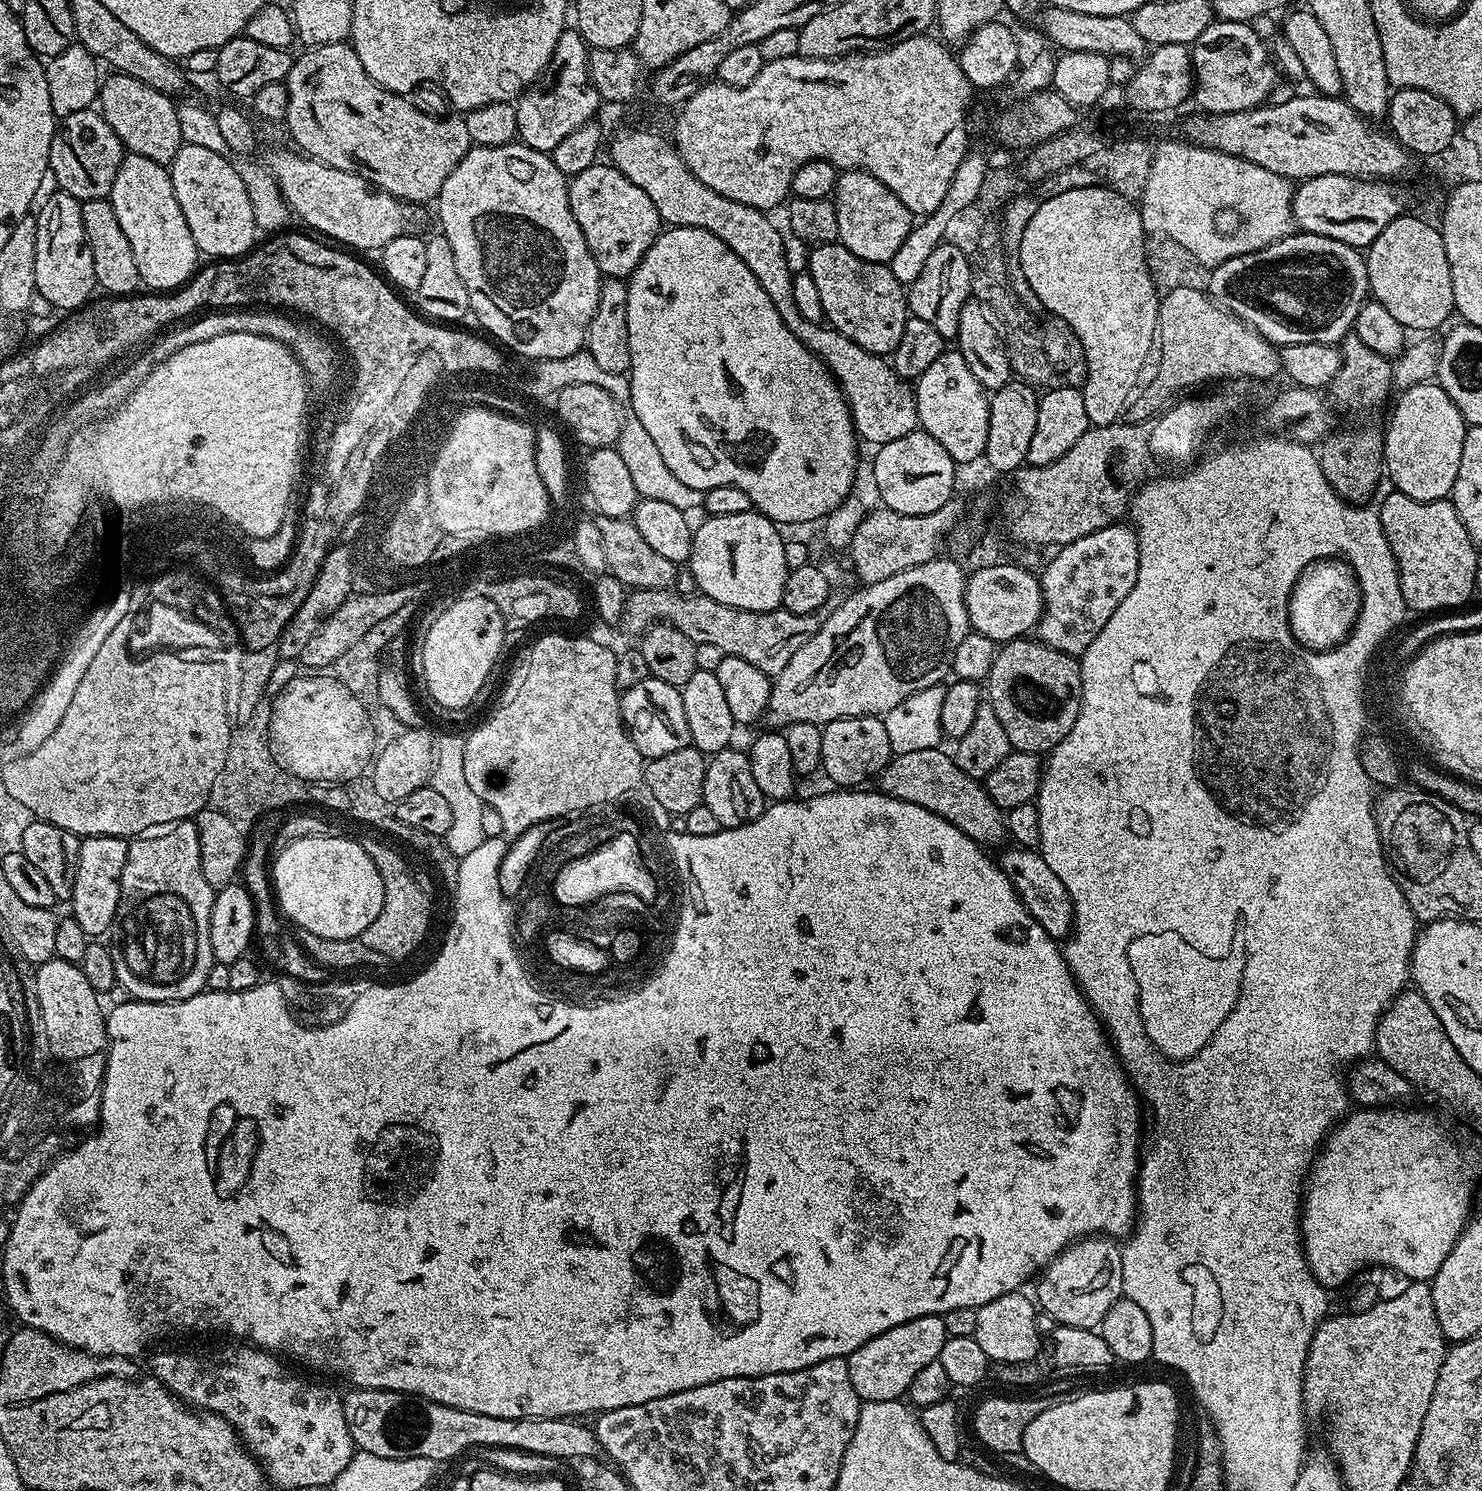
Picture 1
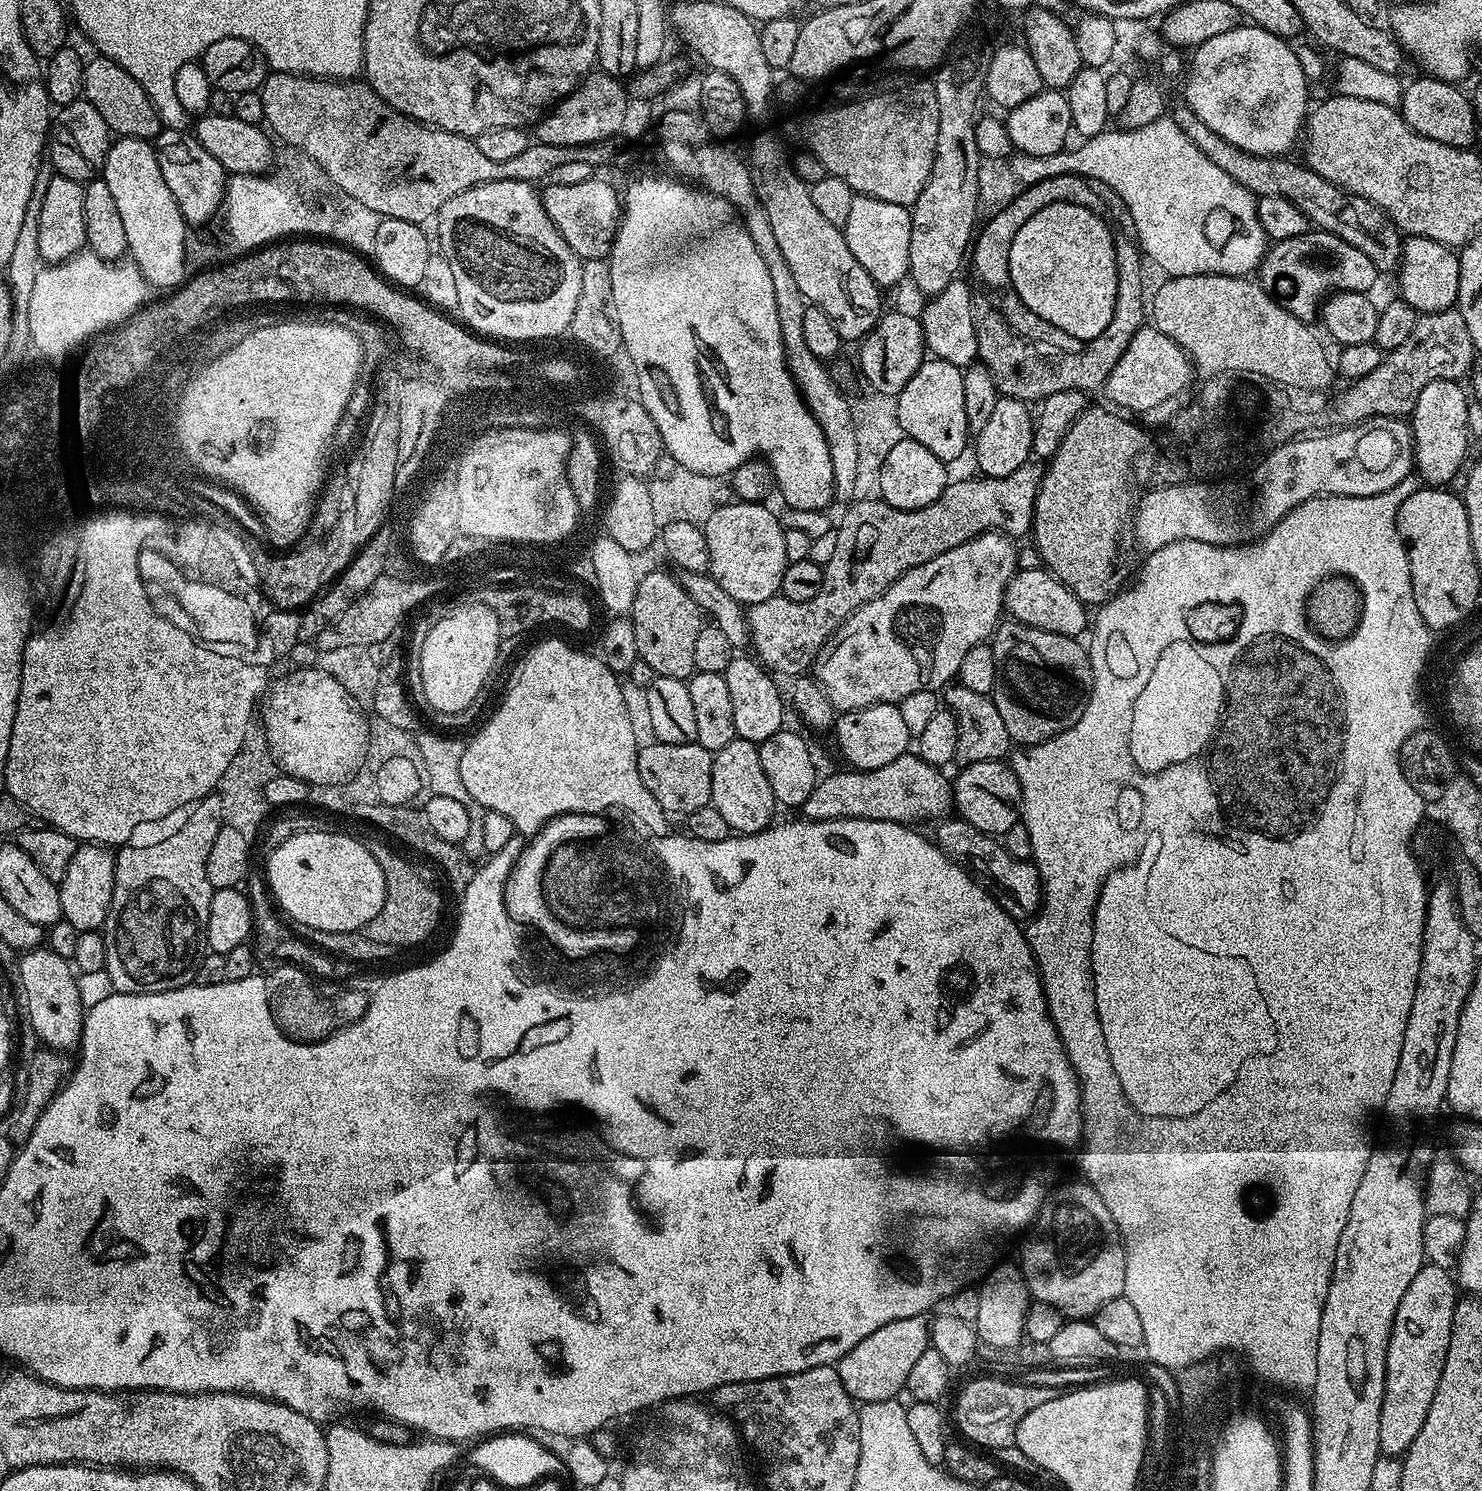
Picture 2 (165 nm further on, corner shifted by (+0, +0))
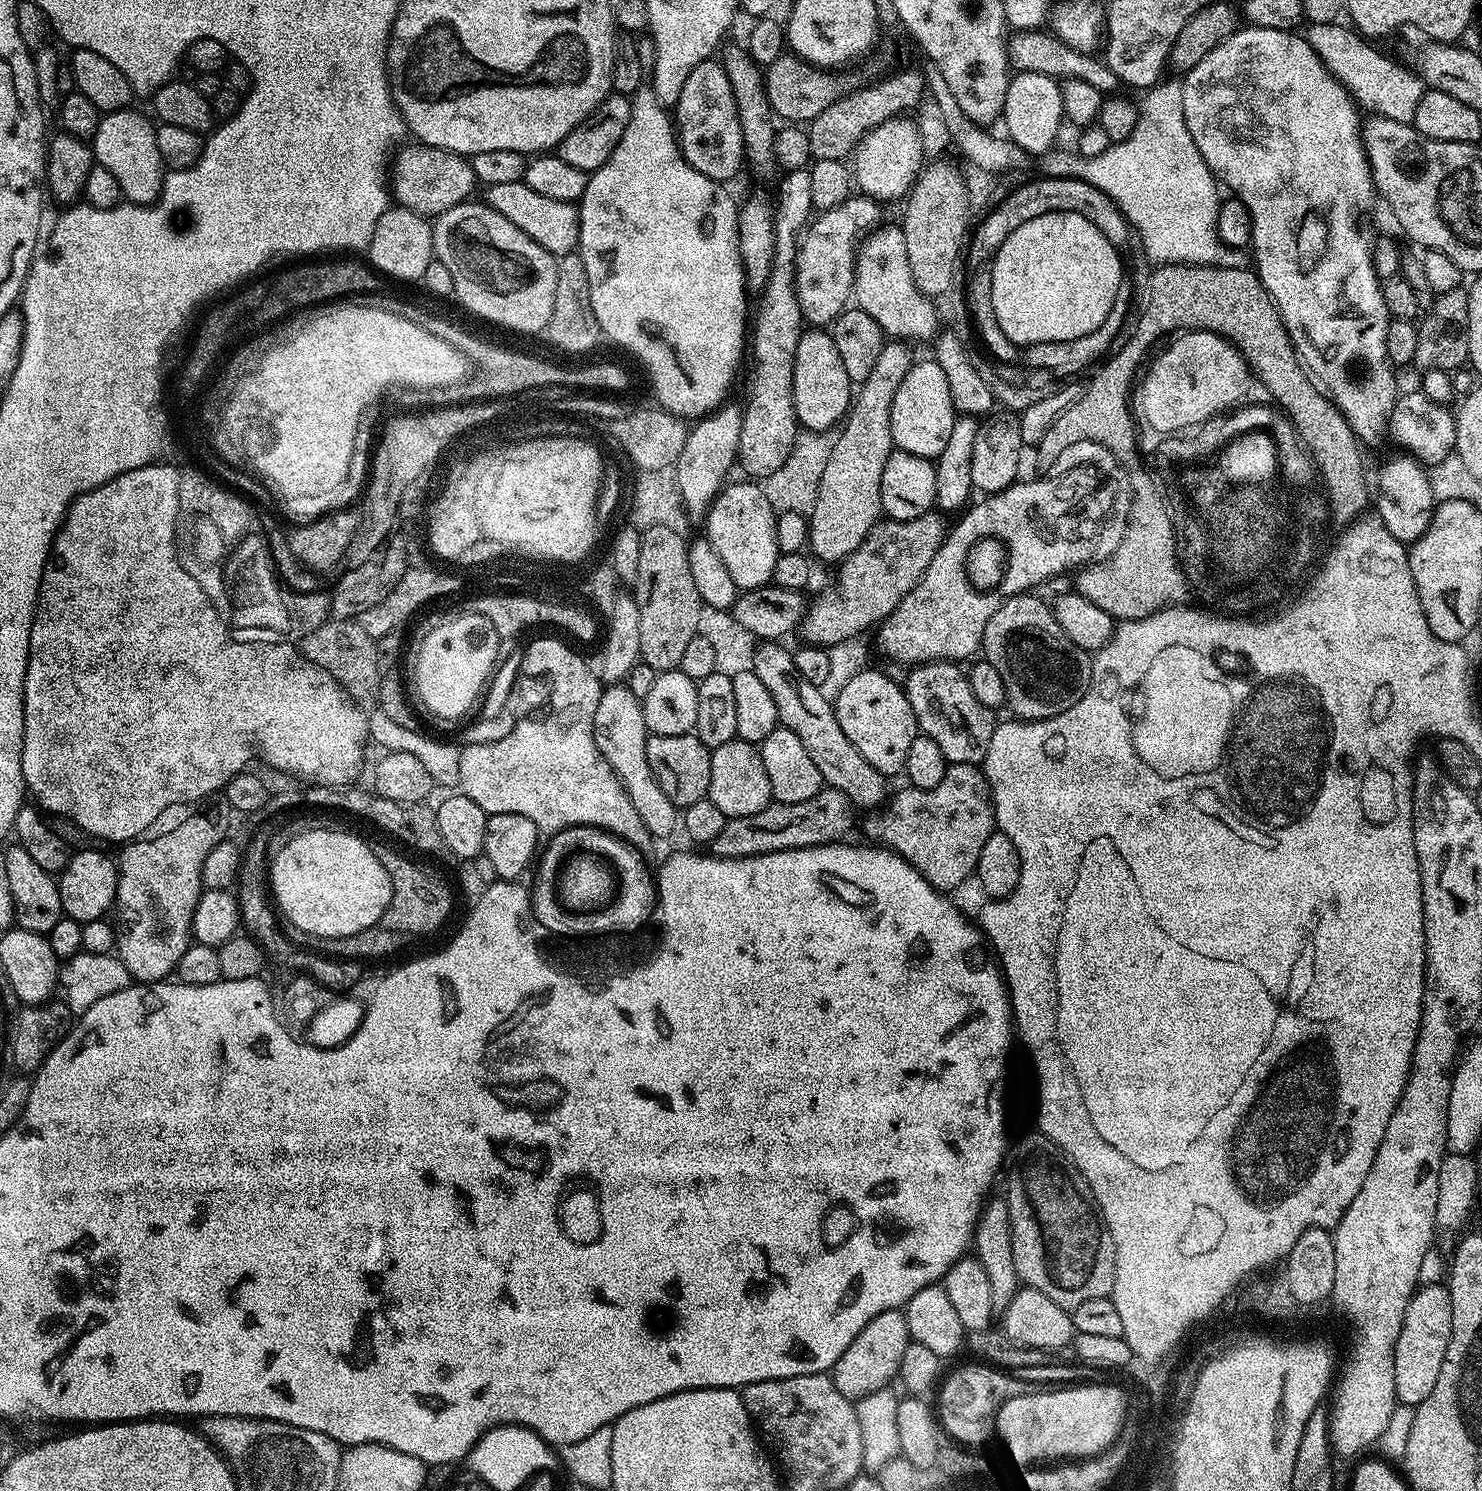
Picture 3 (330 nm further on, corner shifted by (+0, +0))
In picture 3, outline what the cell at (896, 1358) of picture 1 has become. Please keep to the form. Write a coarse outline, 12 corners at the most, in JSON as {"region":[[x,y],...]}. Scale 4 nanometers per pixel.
{"region":[[903,1311],[870,1318],[830,1370],[855,1402],[900,1375]]}

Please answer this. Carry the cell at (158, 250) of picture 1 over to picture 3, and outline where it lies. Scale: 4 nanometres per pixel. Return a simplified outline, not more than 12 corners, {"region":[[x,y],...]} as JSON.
{"region":[[103,113],[90,147],[127,203],[160,199],[157,125]]}

